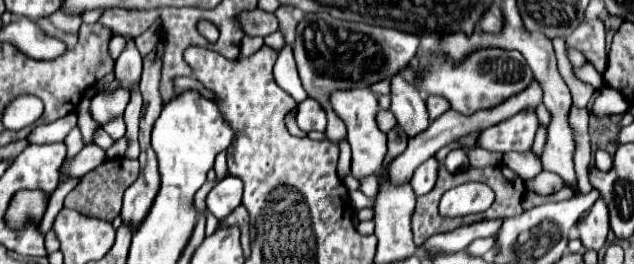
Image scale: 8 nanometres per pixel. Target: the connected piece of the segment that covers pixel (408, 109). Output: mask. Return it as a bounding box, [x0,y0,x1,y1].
[392,74,430,138]

